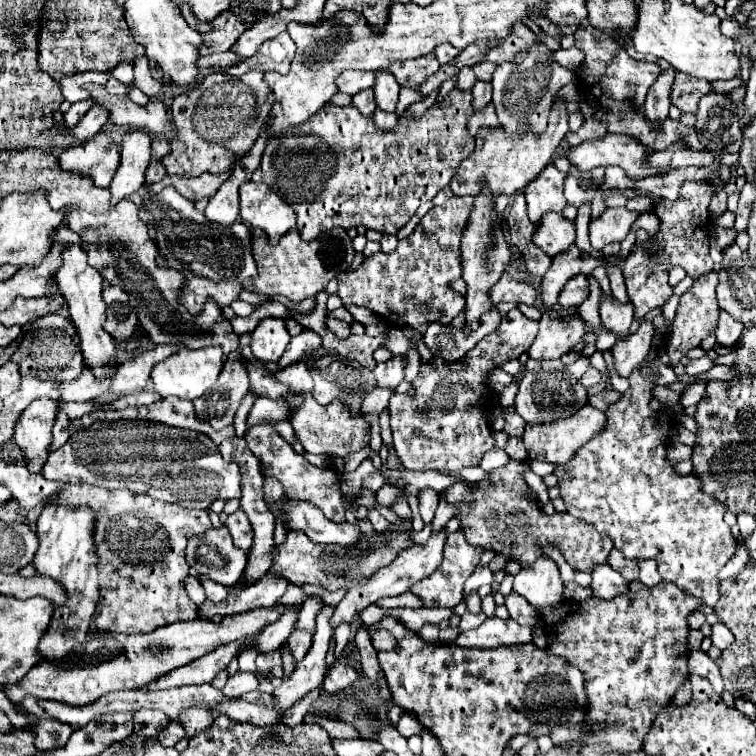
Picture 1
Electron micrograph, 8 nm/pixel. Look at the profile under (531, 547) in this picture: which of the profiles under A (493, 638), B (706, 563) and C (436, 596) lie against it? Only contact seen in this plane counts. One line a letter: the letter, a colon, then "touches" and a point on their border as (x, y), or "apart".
A: apart
B: touches (592, 525)
C: touches (469, 542)

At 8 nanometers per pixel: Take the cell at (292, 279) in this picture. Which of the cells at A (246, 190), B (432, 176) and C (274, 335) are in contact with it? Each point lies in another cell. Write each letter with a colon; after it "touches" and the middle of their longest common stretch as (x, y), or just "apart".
A: touches (267, 236)
B: touches (320, 235)
C: apart

